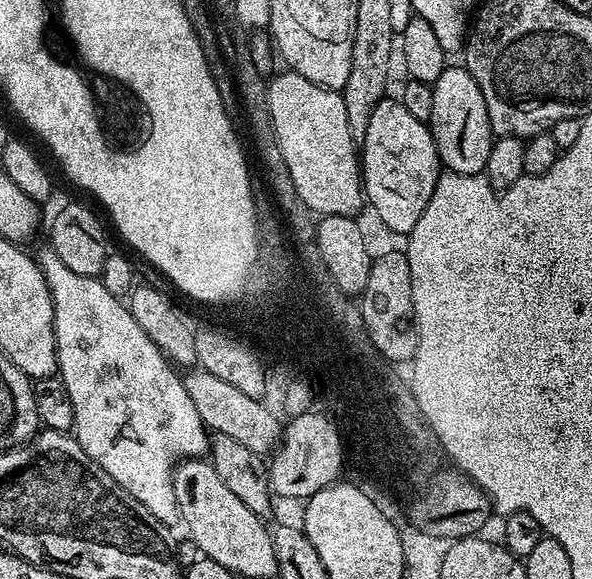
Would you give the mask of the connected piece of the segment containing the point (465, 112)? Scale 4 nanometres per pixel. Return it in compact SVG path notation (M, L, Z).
M448 65L437 76L431 87L433 112L431 113L431 135L439 153L439 161L446 169L458 174L483 174L489 160L489 148L493 141L489 112L485 108L485 96L477 88L477 80L462 65Z

